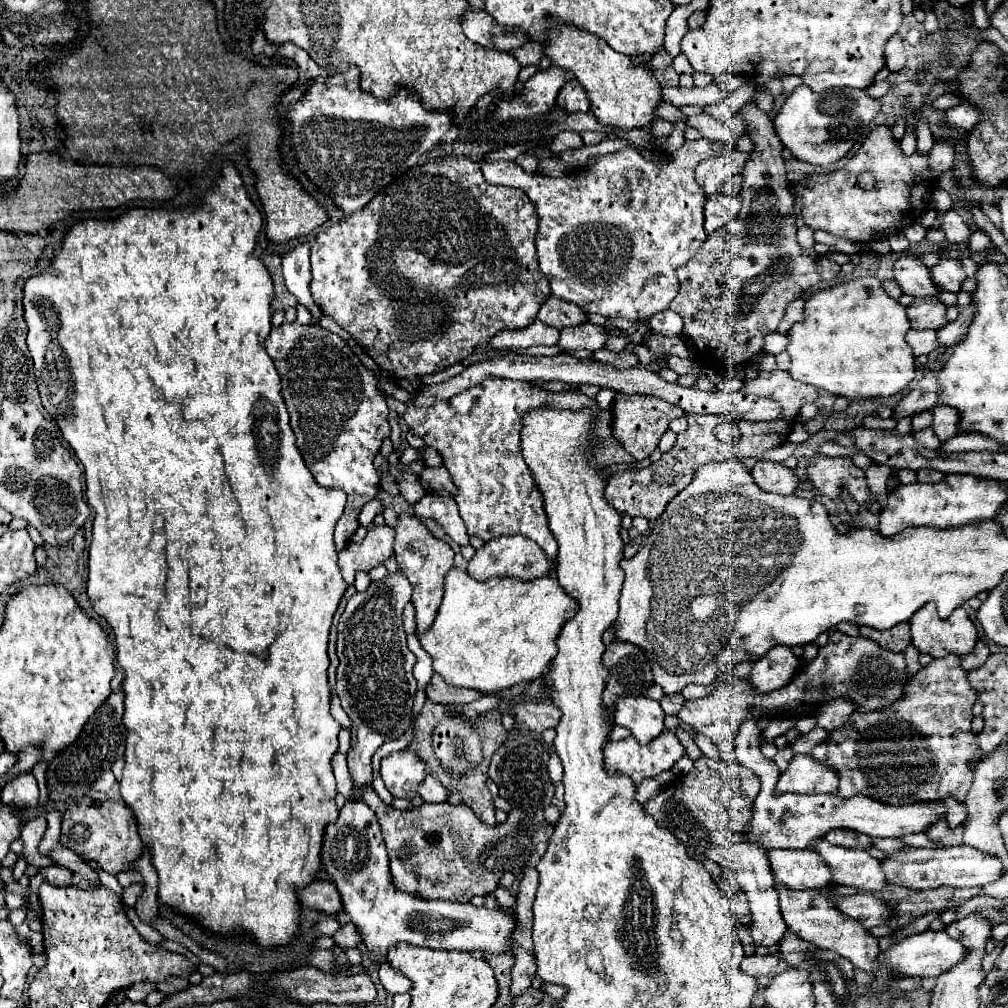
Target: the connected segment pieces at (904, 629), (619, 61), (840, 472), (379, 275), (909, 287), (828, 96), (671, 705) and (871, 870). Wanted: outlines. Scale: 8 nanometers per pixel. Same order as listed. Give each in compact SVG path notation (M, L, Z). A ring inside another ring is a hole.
M910 622L896 624L890 630L876 630L870 626L860 626L860 634L882 644L882 648L888 648L892 652L902 652L910 644Z
M554 24L548 30L550 40L542 42L542 52L554 66L566 68L576 76L576 80L586 88L592 104L592 114L608 126L618 126L622 130L648 128L654 120L654 108L662 102L660 84L652 76L652 70L634 68L630 56L612 50L606 40L584 32L574 24Z
M814 456L808 462L808 478L814 486L830 496L838 498L840 488L846 486L852 498L862 506L868 500L868 486L864 478L864 470L856 468L850 458L828 458L828 456Z
M442 156L436 158L432 162L426 164L418 164L414 168L410 168L408 172L404 172L402 176L398 176L396 180L392 180L382 192L378 192L374 196L374 200L370 200L370 204L366 204L366 208L362 208L362 212L356 212L354 216L348 216L344 220L340 220L338 224L332 224L330 228L326 228L324 232L320 232L312 244L310 250L310 264L312 264L312 280L310 280L310 292L314 302L322 308L324 314L332 316L344 330L348 330L352 334L352 338L360 344L368 348L370 358L374 358L378 362L378 366L390 370L392 374L400 376L400 378L410 378L410 376L422 376L422 374L434 374L434 372L442 372L448 366L464 360L466 356L472 354L472 350L476 346L488 344L488 340L496 334L496 328L526 328L534 322L538 308L550 298L550 288L548 288L548 280L546 276L538 270L538 258L536 258L536 248L534 248L534 238L538 232L538 214L536 214L536 206L526 200L526 194L518 188L506 188L506 186L492 186L484 180L480 164L472 162L468 156ZM398 242L408 242L408 248L402 248ZM506 266L518 266L520 270L512 270L510 274L504 272ZM416 306L430 306L430 308L438 308L442 312L444 322L434 330L420 330L420 326L408 326L402 320L402 314L410 308Z
M916 255L902 256L894 264L894 280L912 296L936 296L938 286L930 280L930 270L916 260Z
M802 84L788 94L784 106L776 110L772 122L778 138L794 154L794 158L816 166L830 166L868 132L868 126L878 112L878 100L866 96L864 90L814 92L806 84Z
M678 692L678 694L670 694L670 696L664 696L660 700L660 706L666 714L678 714L678 710L682 708L682 704L686 702L686 698Z
M826 838L812 840L810 850L820 854L820 858L830 868L834 882L840 886L856 886L860 890L874 892L882 890L882 886L886 884L880 862L866 850L826 844Z

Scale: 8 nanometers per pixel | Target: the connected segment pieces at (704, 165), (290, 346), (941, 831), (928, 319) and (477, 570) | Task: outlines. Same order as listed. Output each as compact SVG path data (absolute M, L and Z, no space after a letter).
M712 140L712 142L718 154L702 160L696 168L696 180L704 188L708 198L718 192L724 180L728 180L732 174L740 174L746 160L750 158L750 152L740 152L736 144L726 144L720 140Z
M280 324L266 338L266 350L282 378L282 398L308 470L320 486L340 488L348 494L344 514L334 532L334 544L340 552L358 528L362 506L376 498L380 490L374 458L382 440L390 434L386 420L388 396L380 390L376 374L358 360L352 348L318 324Z
M938 820L934 822L928 830L926 830L926 836L928 840L940 844L940 846L958 846L962 844L962 828L964 826L950 826L946 820Z
M918 298L908 306L908 318L912 322L912 328L932 328L938 330L948 324L946 320L948 306L934 298Z
M524 536L492 538L480 550L476 550L472 560L468 562L468 574L474 580L488 580L488 578L496 578L496 576L498 578L516 578L516 580L534 580L534 578L546 576L550 568L552 568L552 564L544 558L542 548L538 548L538 544L534 544L532 540L528 540Z

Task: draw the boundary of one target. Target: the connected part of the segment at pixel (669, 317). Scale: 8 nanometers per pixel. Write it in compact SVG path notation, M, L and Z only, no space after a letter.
M664 310L650 318L650 328L658 334L678 336L682 332L682 318L672 310Z

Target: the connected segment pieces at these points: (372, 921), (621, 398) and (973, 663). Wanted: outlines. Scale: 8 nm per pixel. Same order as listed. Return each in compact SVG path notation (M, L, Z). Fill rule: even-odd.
M348 798L344 806L340 808L338 820L330 822L324 828L324 840L322 840L322 870L330 876L330 882L338 888L342 898L342 908L350 916L350 920L360 928L360 934L364 938L366 948L372 952L372 958L380 964L386 958L386 952L396 942L408 942L414 946L426 946L426 948L438 948L438 950L468 950L468 952L504 952L510 950L510 936L514 930L514 914L512 910L506 914L504 910L486 910L466 904L456 904L448 900L426 900L418 894L398 890L390 872L390 858L388 850L382 838L380 822L374 814L374 810L364 804L362 800Z
M616 392L614 404L612 404L612 434L622 442L624 450L636 458L644 460L656 450L662 434L668 430L668 422L674 418L682 418L684 412L678 404L668 404L662 398L656 396L646 396L646 394L626 394L626 392Z
M978 640L978 642L976 642L976 648L974 648L968 656L962 656L962 668L964 668L964 671L968 673L972 668L982 666L982 664L986 662L988 654L990 654L990 650L988 650L986 642Z

